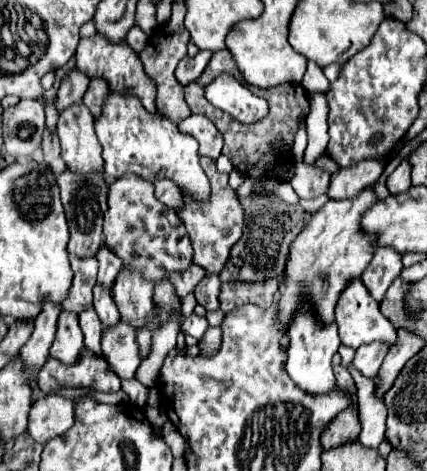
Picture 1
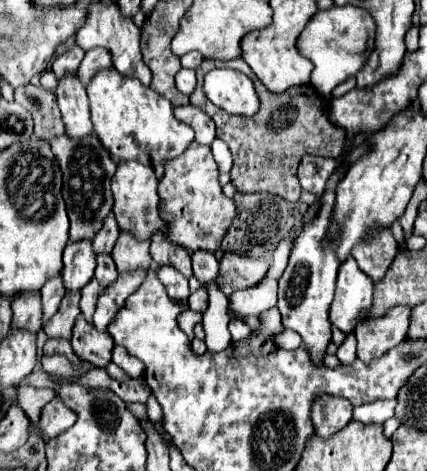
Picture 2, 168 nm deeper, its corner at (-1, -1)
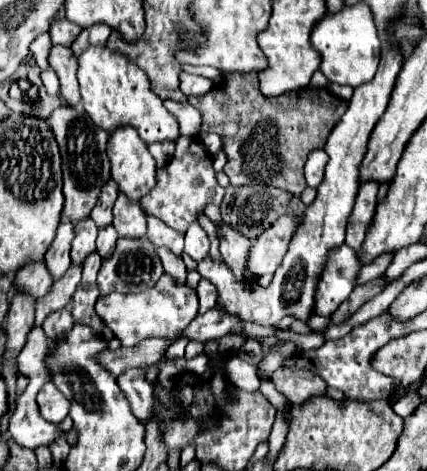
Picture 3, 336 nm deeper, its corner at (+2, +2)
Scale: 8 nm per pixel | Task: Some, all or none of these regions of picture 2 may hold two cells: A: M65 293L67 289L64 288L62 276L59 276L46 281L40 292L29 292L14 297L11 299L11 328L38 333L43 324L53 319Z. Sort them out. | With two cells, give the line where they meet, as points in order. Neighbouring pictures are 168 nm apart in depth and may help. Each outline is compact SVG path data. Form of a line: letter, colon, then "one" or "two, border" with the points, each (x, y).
A: two, border (39, 292), (40, 322), (42, 324)

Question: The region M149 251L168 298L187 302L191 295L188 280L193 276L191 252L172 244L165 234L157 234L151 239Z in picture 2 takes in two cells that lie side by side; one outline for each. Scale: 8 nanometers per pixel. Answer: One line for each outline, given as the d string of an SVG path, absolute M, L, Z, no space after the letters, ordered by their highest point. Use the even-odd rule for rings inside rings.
M157 234L151 239L149 251L154 267L171 266L186 279L193 276L191 252L172 244L165 234Z
M171 266L158 267L156 272L160 283L166 288L168 298L172 298L173 301L177 302L187 302L191 295L188 287L189 279L181 276L181 273L176 272L176 269Z

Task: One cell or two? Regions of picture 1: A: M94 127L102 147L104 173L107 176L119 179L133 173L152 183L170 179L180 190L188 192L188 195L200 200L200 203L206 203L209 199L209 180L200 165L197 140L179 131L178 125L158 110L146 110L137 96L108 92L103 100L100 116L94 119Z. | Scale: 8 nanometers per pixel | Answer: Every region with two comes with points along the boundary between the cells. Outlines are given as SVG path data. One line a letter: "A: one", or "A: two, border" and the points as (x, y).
A: one

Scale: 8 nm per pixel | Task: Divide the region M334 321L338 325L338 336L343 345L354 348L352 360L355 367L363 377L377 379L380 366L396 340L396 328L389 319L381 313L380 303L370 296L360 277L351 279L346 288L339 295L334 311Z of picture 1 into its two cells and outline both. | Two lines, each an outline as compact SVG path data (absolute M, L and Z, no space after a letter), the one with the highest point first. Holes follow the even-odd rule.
M360 277L351 279L339 295L334 311L334 321L338 325L338 336L343 345L354 349L359 349L361 344L374 343L375 341L392 345L396 340L396 328L381 313L380 303L370 296Z
M382 341L361 344L359 349L355 349L352 360L353 367L355 367L363 377L377 379L380 366L389 350L390 345Z

